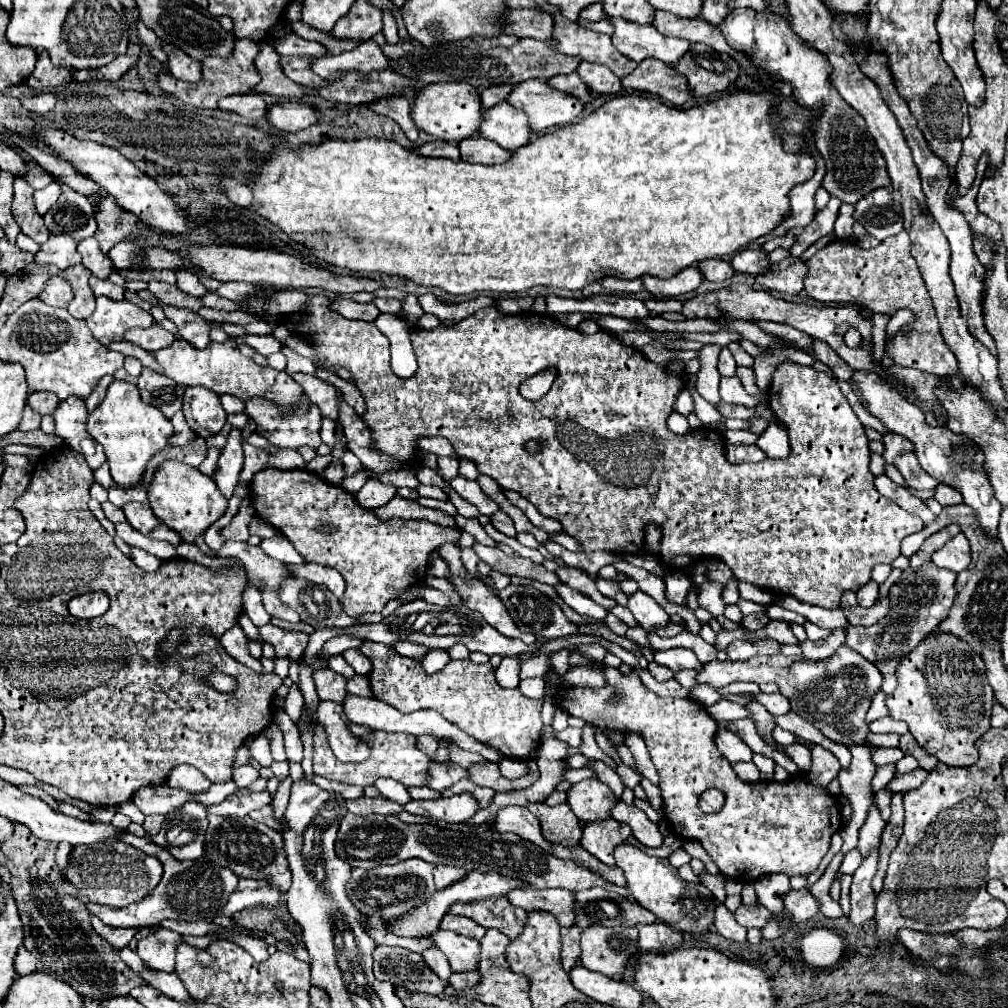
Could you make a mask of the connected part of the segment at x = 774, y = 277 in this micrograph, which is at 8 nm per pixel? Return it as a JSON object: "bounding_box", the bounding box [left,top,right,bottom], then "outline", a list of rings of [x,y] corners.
{"bounding_box":[756,258,808,294],"outline":[[[784,258],[774,264],[770,274],[756,276],[756,282],[768,290],[776,290],[782,294],[800,294],[804,290],[804,278],[808,274],[808,266],[800,258]]]}

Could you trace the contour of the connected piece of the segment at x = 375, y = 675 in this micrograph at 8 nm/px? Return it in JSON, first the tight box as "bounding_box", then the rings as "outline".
{"bounding_box":[360,642,542,758],"outline":[[[366,642],[360,652],[370,658],[372,672],[368,674],[370,688],[376,700],[394,706],[400,712],[414,712],[432,708],[448,722],[460,726],[464,732],[496,748],[506,758],[530,758],[538,752],[542,718],[542,702],[524,698],[518,688],[506,690],[494,678],[490,664],[472,664],[470,660],[450,660],[438,674],[426,674],[418,660],[400,656],[396,650]]]}

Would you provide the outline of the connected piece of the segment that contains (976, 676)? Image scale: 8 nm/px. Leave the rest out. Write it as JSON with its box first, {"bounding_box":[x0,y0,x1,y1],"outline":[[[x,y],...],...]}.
{"bounding_box":[886,634,994,766],"outline":[[[930,634],[926,636],[902,662],[896,670],[898,686],[894,694],[886,696],[886,706],[890,710],[890,718],[902,720],[908,724],[916,742],[930,754],[934,754],[940,762],[948,766],[970,766],[978,760],[978,752],[974,742],[990,730],[990,714],[994,704],[994,690],[990,682],[986,682],[986,668],[980,658],[972,650],[968,642],[962,642],[954,634]]]}

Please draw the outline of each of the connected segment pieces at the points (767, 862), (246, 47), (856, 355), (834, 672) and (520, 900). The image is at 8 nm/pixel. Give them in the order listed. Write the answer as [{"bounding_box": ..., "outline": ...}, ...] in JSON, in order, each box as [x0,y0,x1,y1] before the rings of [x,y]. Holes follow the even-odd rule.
[{"bounding_box":[556,650,842,882],"outline":[[[570,650],[570,668],[576,666],[594,666],[598,664],[606,684],[602,688],[592,686],[560,686],[556,690],[556,702],[562,710],[566,710],[570,716],[576,716],[590,726],[596,726],[600,730],[622,730],[624,734],[636,732],[644,738],[646,748],[650,752],[650,758],[658,770],[660,776],[660,790],[664,798],[664,816],[670,824],[670,830],[678,834],[680,838],[698,840],[704,850],[712,856],[720,872],[732,880],[738,882],[754,882],[764,874],[812,874],[824,854],[830,848],[830,838],[834,832],[842,826],[842,814],[838,808],[838,800],[828,792],[828,788],[822,788],[814,784],[806,774],[792,776],[786,782],[768,780],[764,784],[748,784],[736,776],[730,762],[722,758],[714,744],[714,736],[718,732],[716,720],[710,718],[710,714],[692,698],[660,698],[650,688],[646,688],[638,676],[638,670],[632,668],[630,674],[622,676],[616,668],[606,666],[604,662],[594,662],[590,656],[586,656],[580,650]],[[618,692],[622,694],[618,704],[608,704],[608,698]],[[718,788],[726,796],[726,806],[716,814],[704,814],[698,806],[698,796],[708,790]]]},{"bounding_box":[156,40,260,108],"outline":[[[236,40],[234,58],[206,58],[206,62],[202,62],[202,80],[200,82],[196,82],[196,84],[180,82],[174,76],[170,76],[168,72],[156,74],[156,82],[158,82],[162,92],[180,98],[186,104],[192,104],[192,106],[198,106],[198,108],[216,108],[220,98],[226,98],[226,96],[232,96],[232,94],[248,94],[260,82],[260,78],[258,78],[260,74],[254,68],[256,54],[258,54],[256,42]]]},{"bounding_box":[682,284,872,370],"outline":[[[734,284],[730,288],[720,288],[714,292],[706,292],[706,294],[698,294],[690,300],[684,302],[682,314],[686,318],[742,318],[742,320],[774,320],[774,322],[784,322],[794,326],[796,330],[824,340],[832,350],[838,352],[838,356],[852,368],[852,370],[872,370],[872,360],[868,356],[868,344],[872,342],[872,324],[868,320],[864,320],[858,312],[858,308],[854,306],[806,306],[806,304],[794,304],[794,302],[786,302],[782,298],[774,298],[770,292],[766,290],[754,290],[752,286],[746,284]],[[840,322],[850,322],[852,328],[858,328],[862,334],[862,348],[854,350],[848,348],[842,340],[842,336],[836,334],[836,326]]]},{"bounding_box":[696,644,882,746],"outline":[[[842,644],[834,656],[818,662],[802,656],[784,656],[784,654],[754,656],[738,662],[712,660],[702,664],[702,670],[698,670],[696,680],[702,684],[704,682],[712,684],[716,688],[734,682],[756,682],[756,684],[780,682],[780,692],[790,700],[790,706],[796,714],[812,722],[826,738],[844,746],[852,746],[852,744],[866,744],[866,734],[870,730],[864,718],[872,696],[880,690],[882,674],[862,654]]]},{"bounding_box":[506,890,576,926],"outline":[[[512,890],[506,896],[514,906],[524,910],[548,910],[552,912],[560,926],[570,926],[576,922],[576,900],[570,890]]]}]

